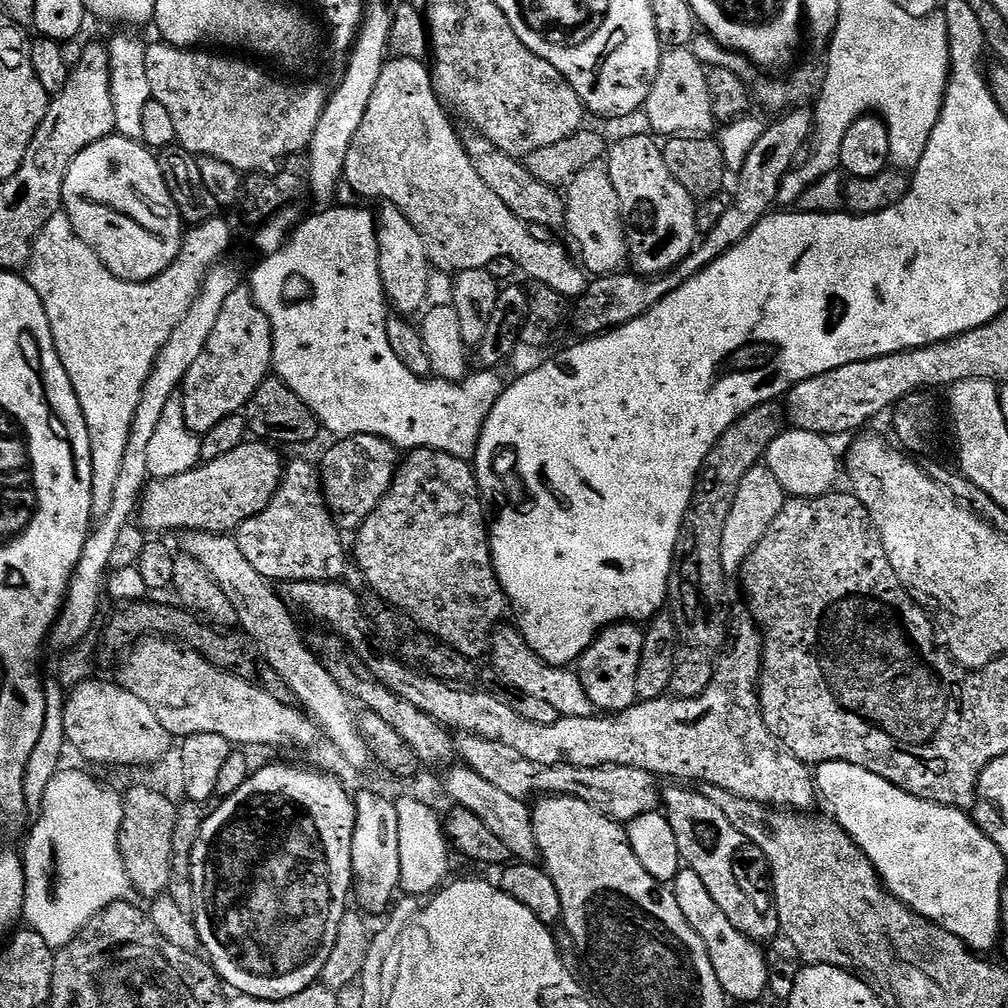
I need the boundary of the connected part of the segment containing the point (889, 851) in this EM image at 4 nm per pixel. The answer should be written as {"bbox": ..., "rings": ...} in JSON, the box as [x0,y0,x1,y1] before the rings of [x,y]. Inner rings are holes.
{"bbox":[855,781,1006,954],"rings":[[[894,781],[884,784],[884,800],[864,800],[864,804],[856,804],[860,812],[856,812],[855,827],[868,835],[877,854],[908,883],[908,888],[916,899],[914,908],[917,912],[960,936],[977,953],[988,954],[992,947],[997,947],[1001,939],[1001,901],[1006,896],[1001,845],[996,840],[992,841],[971,820],[972,816],[967,811],[950,805],[936,808],[938,802],[924,804],[926,798],[912,800],[914,794],[904,796],[907,789],[896,792],[899,785],[892,788],[894,784]],[[916,804],[924,808],[920,816],[916,816]],[[952,876],[972,876],[972,880],[952,880]]]}

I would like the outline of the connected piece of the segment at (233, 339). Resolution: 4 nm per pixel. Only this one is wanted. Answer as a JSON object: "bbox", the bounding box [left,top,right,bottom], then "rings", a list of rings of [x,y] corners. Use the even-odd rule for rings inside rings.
{"bbox":[182,287,274,434],"rings":[[[233,287],[222,306],[222,314],[218,314],[218,322],[194,366],[184,375],[182,385],[182,411],[184,423],[196,434],[211,433],[227,416],[237,415],[244,403],[248,404],[253,399],[259,386],[270,376],[274,365],[272,362],[272,323],[268,316],[256,303],[251,287]]]}

